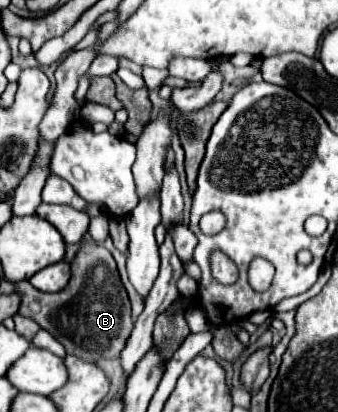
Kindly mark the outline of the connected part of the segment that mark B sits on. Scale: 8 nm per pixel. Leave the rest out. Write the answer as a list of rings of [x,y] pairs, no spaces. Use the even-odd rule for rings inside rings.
[[[86,233],[80,241],[80,249],[76,257],[72,259],[72,269],[82,273],[72,273],[72,281],[68,283],[68,289],[58,293],[38,293],[32,285],[26,287],[26,283],[16,283],[16,293],[20,285],[20,313],[24,317],[32,317],[40,327],[44,327],[48,333],[52,333],[66,349],[66,353],[76,355],[84,361],[96,363],[98,359],[116,357],[132,331],[130,321],[130,301],[126,295],[126,289],[122,285],[120,289],[120,275],[116,271],[116,261],[112,259],[110,251],[96,245],[96,241]]]

